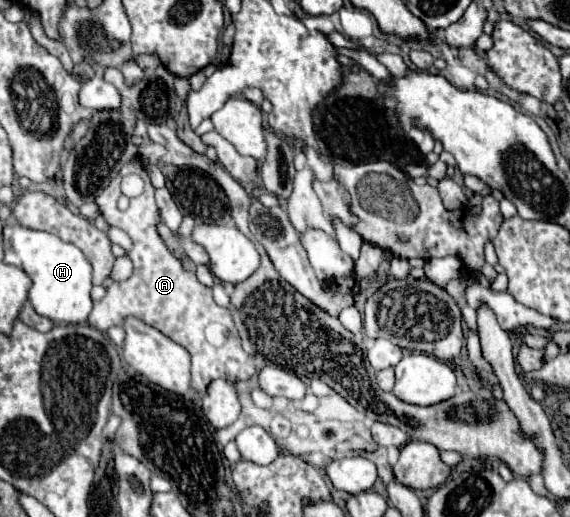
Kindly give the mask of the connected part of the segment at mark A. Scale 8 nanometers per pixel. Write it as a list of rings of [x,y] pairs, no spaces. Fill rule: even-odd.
[[[135,157],[123,165],[119,175],[95,199],[105,221],[111,227],[123,229],[133,239],[133,249],[129,253],[129,259],[133,261],[135,271],[127,281],[111,283],[107,287],[107,295],[99,303],[93,303],[93,311],[87,319],[89,325],[99,331],[107,331],[113,325],[121,325],[125,317],[137,317],[143,323],[159,329],[163,335],[183,345],[191,353],[191,387],[197,389],[199,393],[203,393],[207,385],[217,377],[223,377],[233,383],[253,377],[255,363],[253,363],[253,357],[247,355],[241,347],[241,339],[231,319],[231,311],[225,307],[219,307],[213,301],[211,289],[201,285],[195,273],[185,271],[181,261],[161,241],[157,233],[157,225],[161,223],[161,217],[155,205],[153,191],[155,189],[149,181],[147,171],[143,169],[143,163]],[[129,173],[137,173],[143,177],[145,191],[139,197],[131,199],[129,207],[121,211],[117,207],[117,201],[121,197],[119,183]]]

